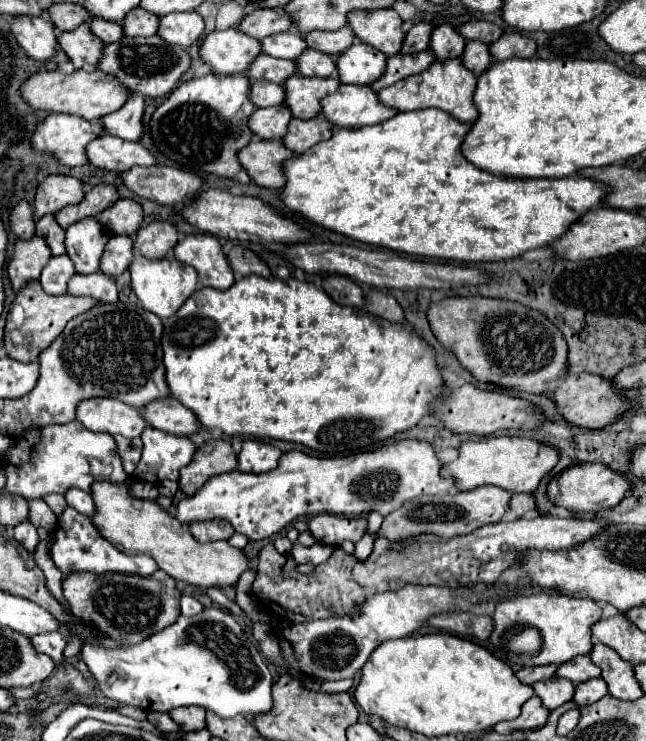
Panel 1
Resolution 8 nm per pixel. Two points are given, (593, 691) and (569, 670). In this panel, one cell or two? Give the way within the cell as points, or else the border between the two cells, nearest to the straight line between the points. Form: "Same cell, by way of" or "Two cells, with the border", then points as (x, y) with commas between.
Two cells, with the border (575, 686), (577, 686), (579, 683), (584, 683), (589, 679), (602, 676)

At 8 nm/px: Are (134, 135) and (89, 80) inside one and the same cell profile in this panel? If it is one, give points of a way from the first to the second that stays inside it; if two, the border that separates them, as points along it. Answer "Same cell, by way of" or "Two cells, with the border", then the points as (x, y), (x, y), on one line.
Two cells, with the border (101, 120), (105, 115), (121, 110), (121, 107), (124, 107), (125, 103), (132, 98), (132, 94)

